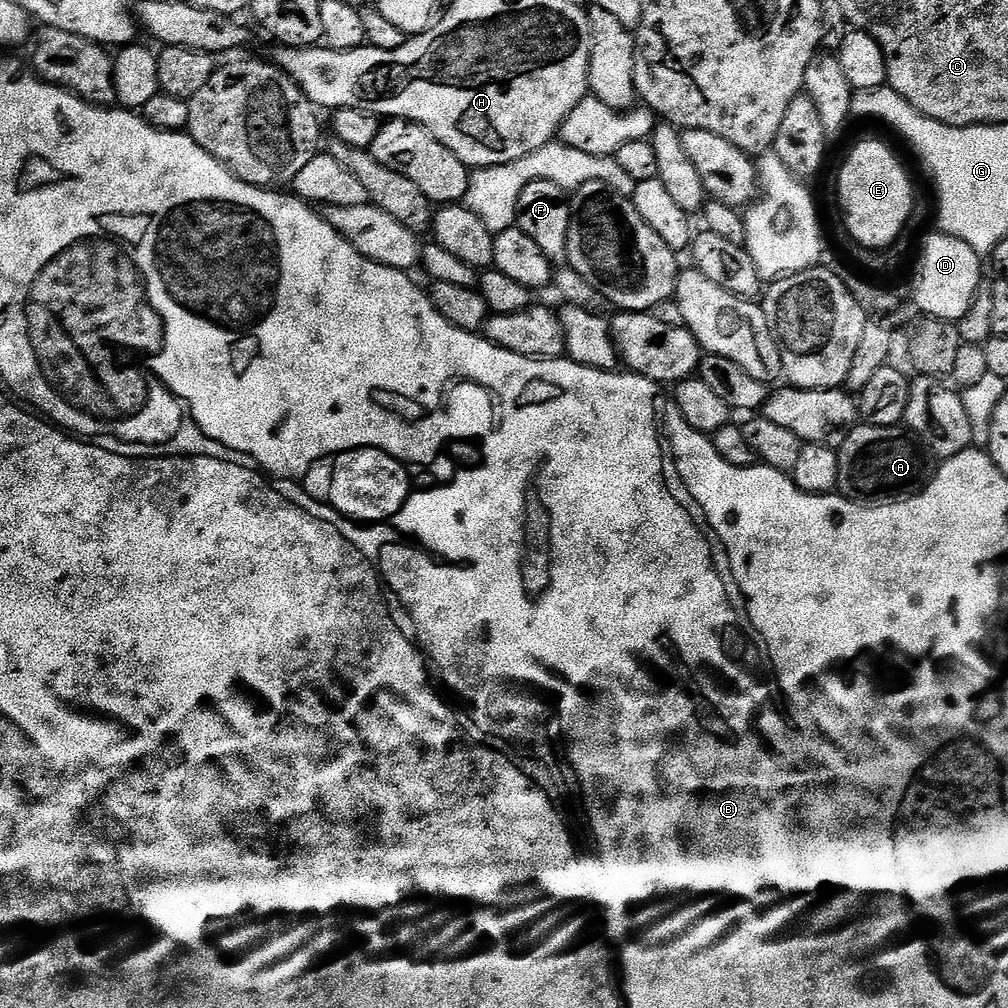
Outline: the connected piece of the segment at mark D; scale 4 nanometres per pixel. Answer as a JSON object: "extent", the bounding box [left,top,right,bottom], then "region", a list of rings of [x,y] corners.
{"extent":[912,231,982,322],"region":[[[933,231],[933,236],[924,240],[924,245],[919,245],[920,261],[916,264],[916,273],[912,276],[912,300],[916,303],[916,312],[925,316],[933,316],[939,320],[958,322],[966,310],[970,310],[972,300],[976,297],[976,291],[982,287],[980,280],[981,253],[975,252],[966,242],[962,242],[957,236],[947,236],[945,232]]]}

